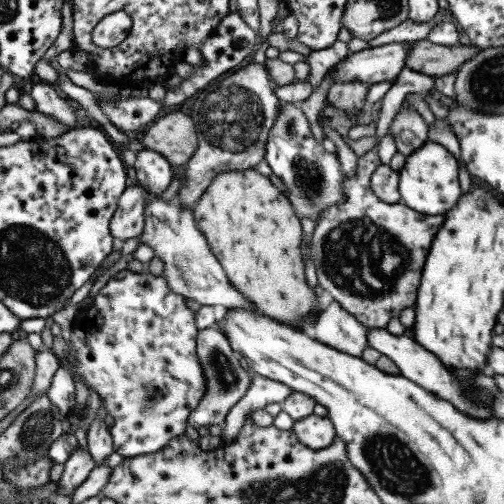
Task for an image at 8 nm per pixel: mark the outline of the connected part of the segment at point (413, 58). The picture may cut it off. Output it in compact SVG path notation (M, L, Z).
M428 39L414 42L406 55L406 68L414 72L422 72L432 78L445 76L452 71L458 72L462 63L472 59L480 52L476 44L458 44L458 46L442 46L433 44Z

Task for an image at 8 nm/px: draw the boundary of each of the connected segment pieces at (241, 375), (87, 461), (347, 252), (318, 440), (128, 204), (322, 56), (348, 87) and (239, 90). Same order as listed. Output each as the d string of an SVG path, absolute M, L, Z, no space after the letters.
M217 326L200 329L197 341L196 352L204 369L204 377L206 377L206 392L198 406L190 412L189 423L196 430L214 425L223 426L228 411L246 394L253 376L252 371L248 372L246 368L242 368L239 354L232 350L228 339Z
M78 449L68 458L64 464L64 471L57 483L58 496L72 498L76 489L83 484L89 474L97 465L88 450Z
M376 147L358 158L358 167L352 177L344 175L344 201L320 213L312 232L310 252L316 268L317 282L330 292L340 306L367 328L386 328L392 317L400 317L402 310L415 306L426 257L434 236L446 221L446 215L430 216L412 210L404 202L387 203L379 199L370 186L372 173L382 164Z
M314 413L294 422L292 430L297 440L311 450L326 449L334 443L337 436L329 418L316 416Z
M144 186L126 187L126 190L120 195L118 199L118 206L111 218L109 230L112 232L114 239L119 239L121 242L128 240L128 238L140 237L144 226L144 210L146 210L146 197L154 196L150 194Z
M338 40L330 48L324 50L312 51L306 56L307 63L310 65L310 74L306 79L315 91L322 83L328 72L337 62L346 58L350 52L348 51L348 40Z
M353 81L350 83L337 83L328 90L327 102L334 108L344 112L354 112L367 107L367 93L370 87L366 84Z
M247 61L228 78L214 80L177 106L193 120L198 139L197 149L187 162L186 183L182 183L176 196L182 208L195 206L214 181L214 175L230 169L248 169L264 159L268 135L280 107L273 88L264 65Z

